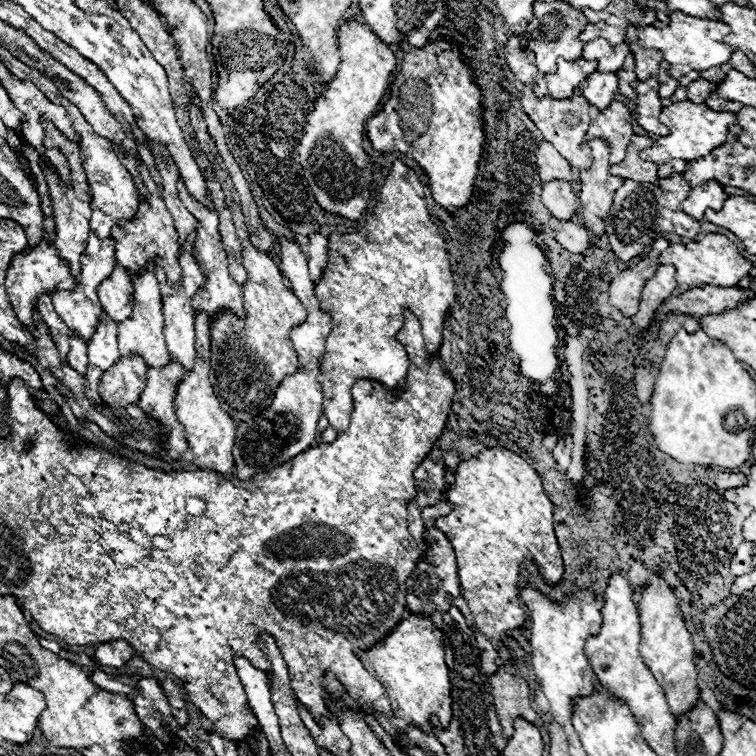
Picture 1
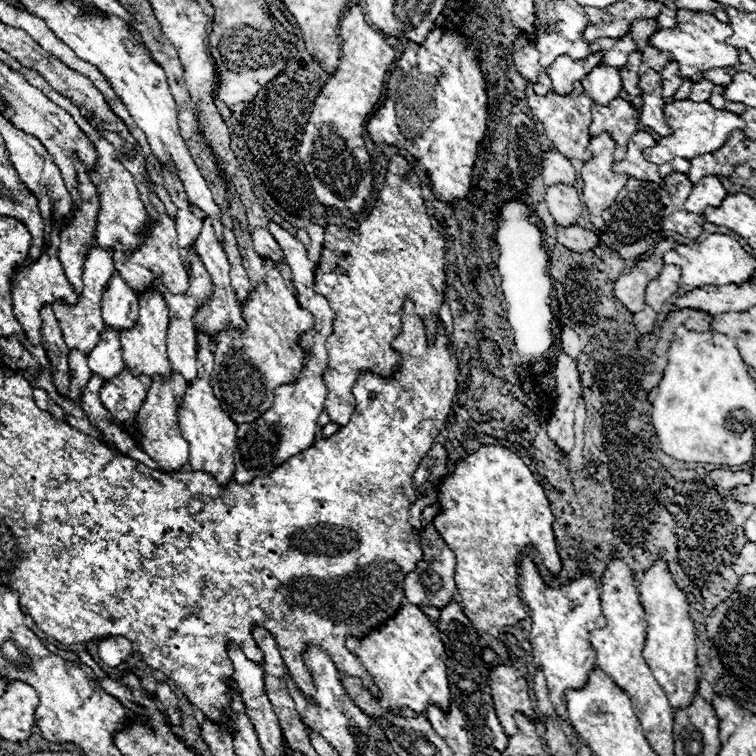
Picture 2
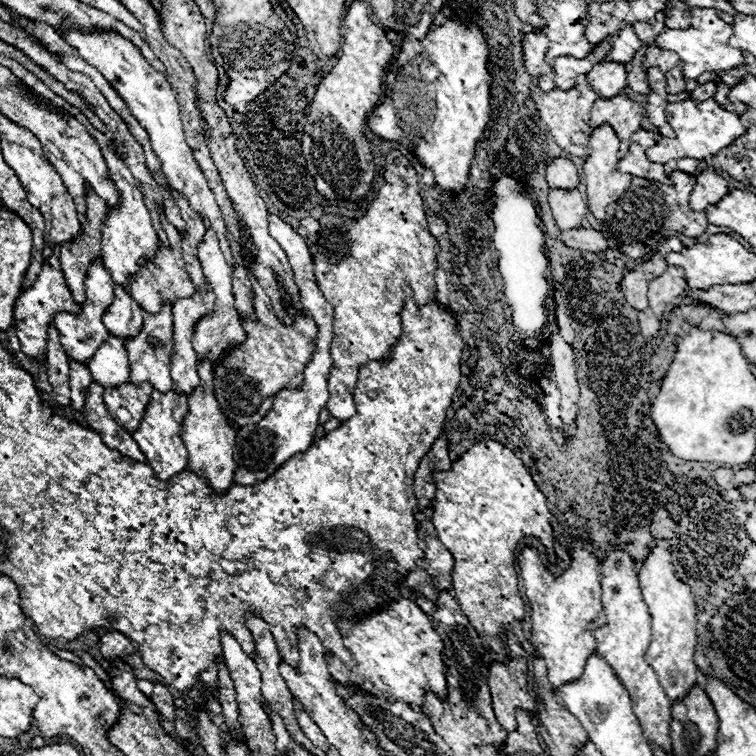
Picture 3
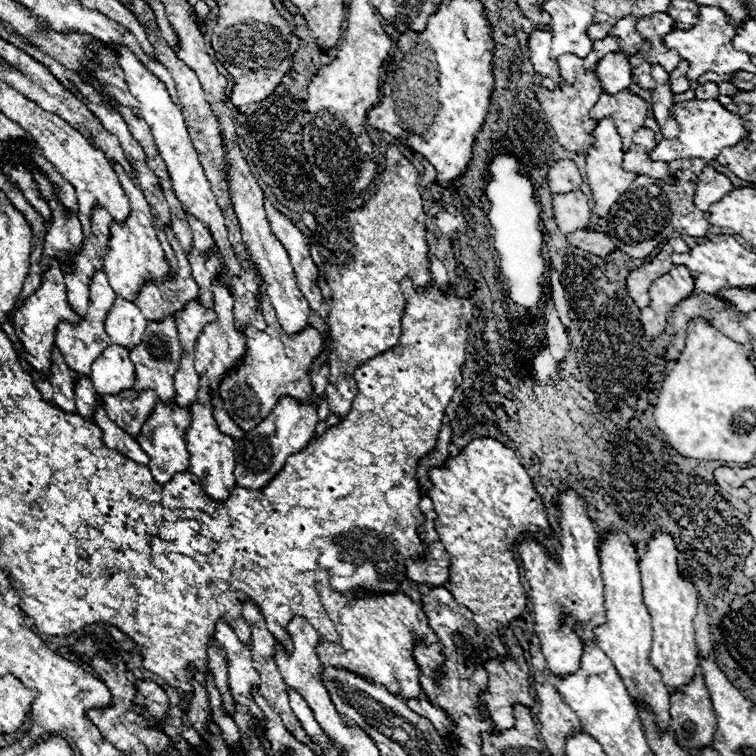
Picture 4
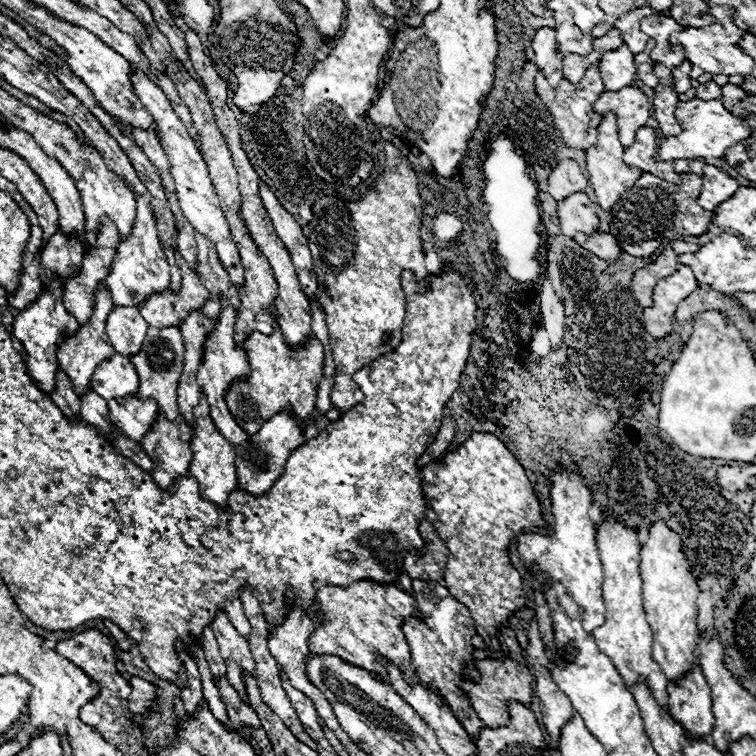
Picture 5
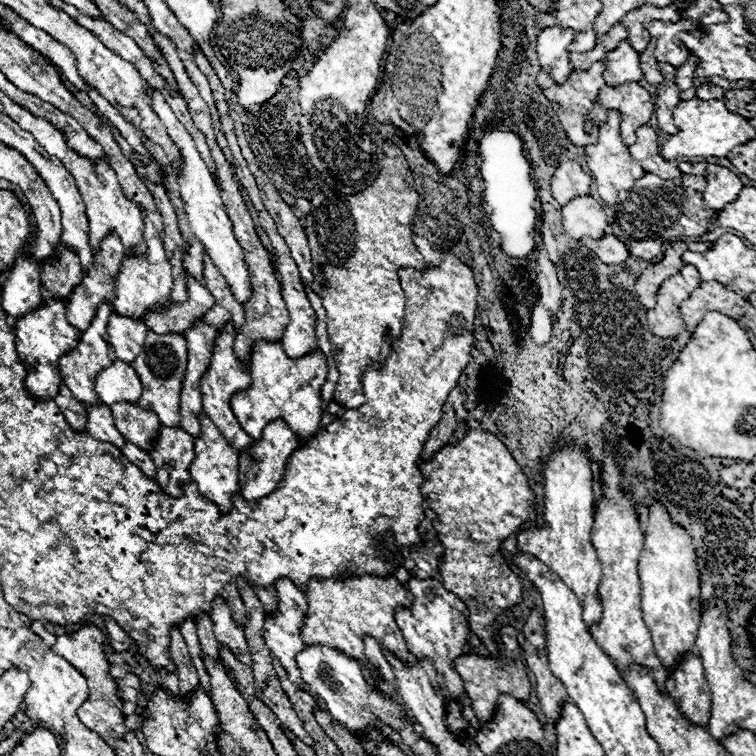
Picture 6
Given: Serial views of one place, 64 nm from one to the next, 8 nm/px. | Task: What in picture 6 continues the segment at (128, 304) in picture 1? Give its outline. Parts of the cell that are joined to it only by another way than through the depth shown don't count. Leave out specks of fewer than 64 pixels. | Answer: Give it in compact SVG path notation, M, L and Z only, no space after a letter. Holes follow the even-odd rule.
M112 312L108 318L106 332L108 332L108 342L116 352L116 358L124 362L132 362L142 352L142 344L148 328L142 320Z

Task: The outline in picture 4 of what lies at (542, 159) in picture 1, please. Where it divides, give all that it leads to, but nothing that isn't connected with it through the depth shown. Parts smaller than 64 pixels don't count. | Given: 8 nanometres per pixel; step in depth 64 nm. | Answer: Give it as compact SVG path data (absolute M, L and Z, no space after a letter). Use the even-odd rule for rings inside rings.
M558 160L548 168L550 192L572 192L584 182L578 166L572 160Z

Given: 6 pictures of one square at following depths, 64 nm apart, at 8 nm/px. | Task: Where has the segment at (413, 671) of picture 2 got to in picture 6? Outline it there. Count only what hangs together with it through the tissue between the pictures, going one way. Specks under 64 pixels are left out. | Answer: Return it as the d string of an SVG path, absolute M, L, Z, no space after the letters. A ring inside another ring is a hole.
M360 576L346 580L322 580L312 578L308 584L308 614L302 630L302 638L308 646L330 646L348 658L360 660L364 658L364 636L372 636L378 640L382 650L392 652L402 662L408 662L410 652L406 648L404 636L394 620L396 608L410 606L414 596L394 578L380 576Z

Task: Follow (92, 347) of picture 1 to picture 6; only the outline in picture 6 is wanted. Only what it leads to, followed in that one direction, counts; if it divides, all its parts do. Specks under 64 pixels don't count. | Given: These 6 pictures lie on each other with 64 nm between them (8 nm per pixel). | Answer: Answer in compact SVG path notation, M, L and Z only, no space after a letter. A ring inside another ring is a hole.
M116 360L112 362L112 366L100 370L94 390L98 398L110 406L112 402L138 402L142 394L142 384L130 364Z

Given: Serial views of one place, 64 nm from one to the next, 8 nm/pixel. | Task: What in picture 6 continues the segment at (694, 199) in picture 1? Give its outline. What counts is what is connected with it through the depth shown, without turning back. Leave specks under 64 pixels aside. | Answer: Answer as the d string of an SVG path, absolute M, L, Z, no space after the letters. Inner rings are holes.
M708 164L706 168L706 188L702 192L704 204L712 210L724 208L728 202L738 198L738 192L744 188L740 178L724 166Z

